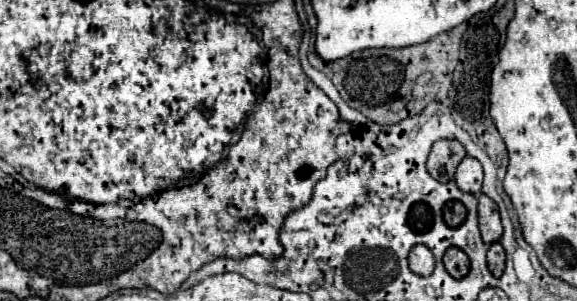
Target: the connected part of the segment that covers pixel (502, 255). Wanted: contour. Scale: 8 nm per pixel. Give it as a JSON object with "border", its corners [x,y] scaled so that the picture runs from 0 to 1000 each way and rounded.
{"border":[[[856,804],[856,811],[849,817],[849,831],[846,831],[846,890],[849,890],[849,904],[853,904],[860,924],[870,917],[870,904],[873,904],[873,870],[877,870],[877,837],[873,837],[873,824],[870,824],[867,804]]]}

